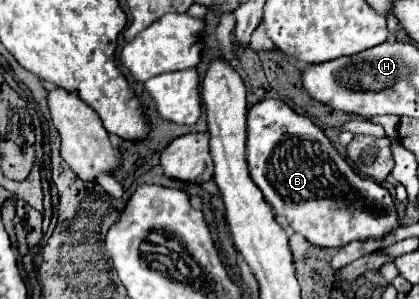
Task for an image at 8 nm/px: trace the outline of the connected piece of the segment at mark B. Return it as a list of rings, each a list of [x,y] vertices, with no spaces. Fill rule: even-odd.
[[[264,98],[250,106],[246,124],[250,178],[274,212],[310,244],[342,248],[356,240],[382,240],[398,224],[390,192],[374,180],[360,178],[310,118],[296,114],[282,100]]]

